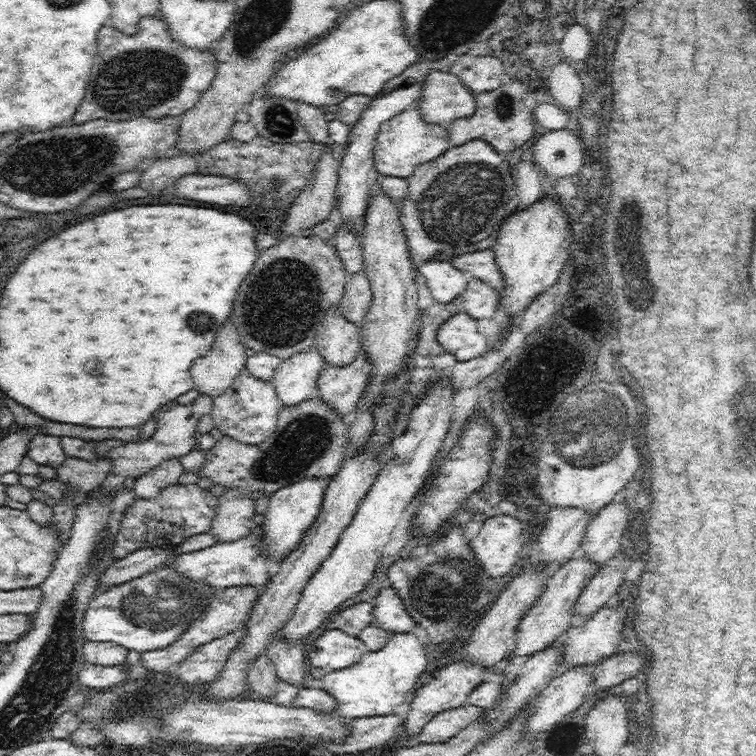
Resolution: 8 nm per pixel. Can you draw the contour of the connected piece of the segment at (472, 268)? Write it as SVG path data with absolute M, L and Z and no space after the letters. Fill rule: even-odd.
M492 248L457 255L452 258L451 263L458 270L468 270L470 274L473 274L474 279L489 284L495 291L498 291L499 295L502 294L503 276L496 264L495 252Z

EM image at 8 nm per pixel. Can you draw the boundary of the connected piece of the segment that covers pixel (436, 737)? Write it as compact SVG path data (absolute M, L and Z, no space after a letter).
M467 702L462 707L442 711L422 728L416 738L419 742L426 743L448 741L462 728L466 728L476 718L480 718L483 711L480 707L472 706Z

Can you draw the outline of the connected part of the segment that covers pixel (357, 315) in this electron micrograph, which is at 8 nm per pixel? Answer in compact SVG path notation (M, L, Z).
M350 273L338 309L352 323L360 326L368 314L373 294L366 273Z

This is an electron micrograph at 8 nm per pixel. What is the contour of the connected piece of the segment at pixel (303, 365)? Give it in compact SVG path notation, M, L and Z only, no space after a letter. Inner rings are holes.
M316 346L283 360L272 380L281 405L298 405L318 394L317 380L325 364Z

